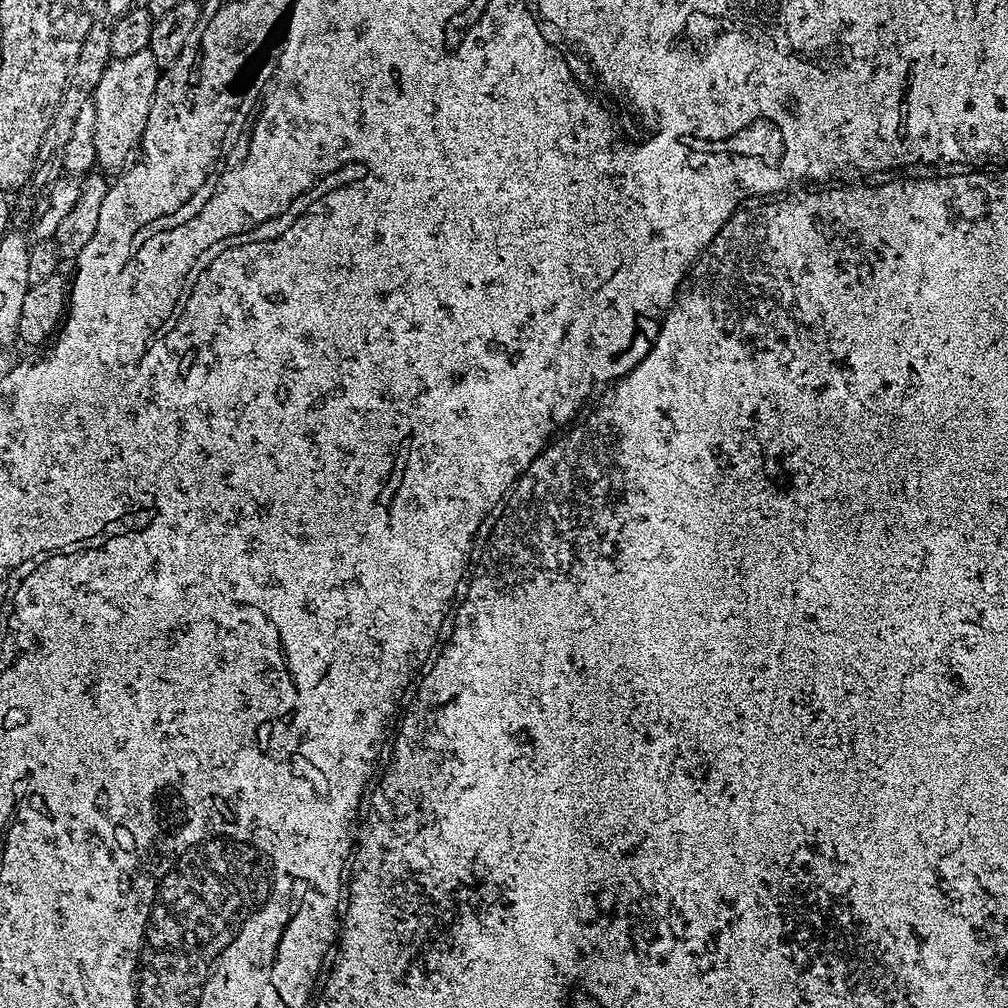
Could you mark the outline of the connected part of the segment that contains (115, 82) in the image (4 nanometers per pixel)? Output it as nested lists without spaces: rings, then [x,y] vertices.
[[[147,48],[126,58],[112,58],[109,61],[104,73],[96,80],[96,93],[90,96],[94,102],[94,150],[99,171],[119,174],[129,167],[130,161],[137,155],[162,69],[158,62],[154,62],[154,54]]]

